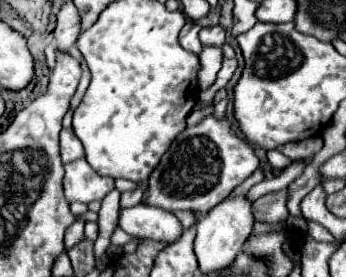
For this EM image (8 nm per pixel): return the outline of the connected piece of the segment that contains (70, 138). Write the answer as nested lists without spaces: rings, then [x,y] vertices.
[[[68,128],[60,132],[60,154],[62,154],[62,162],[74,162],[78,158],[84,156],[84,146],[82,142],[76,138],[76,134]]]

